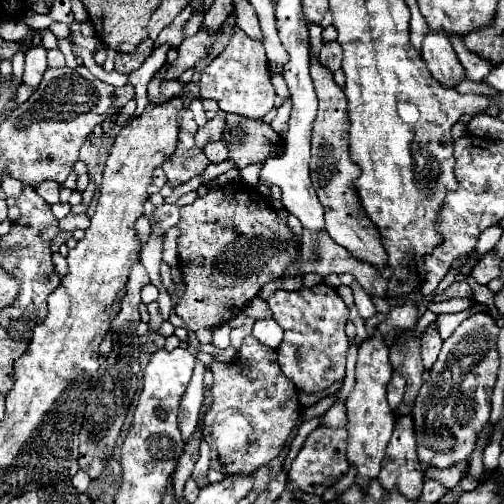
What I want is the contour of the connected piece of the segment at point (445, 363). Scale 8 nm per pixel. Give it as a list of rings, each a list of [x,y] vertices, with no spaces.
[[[476,313],[476,315],[470,315],[466,321],[462,321],[460,327],[454,331],[454,335],[444,341],[438,361],[434,363],[430,371],[430,379],[422,385],[414,403],[414,411],[412,411],[414,433],[416,433],[416,453],[418,453],[422,471],[430,467],[438,467],[438,469],[452,467],[454,463],[468,459],[470,453],[474,451],[476,437],[490,417],[490,397],[492,397],[492,389],[496,383],[498,365],[500,365],[498,349],[496,349],[498,333],[500,333],[500,327],[494,323],[494,319],[488,313]]]

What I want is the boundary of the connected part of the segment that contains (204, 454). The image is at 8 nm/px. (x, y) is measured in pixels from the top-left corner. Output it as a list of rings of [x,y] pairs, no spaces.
[[[202,438],[200,443],[200,457],[192,472],[192,478],[197,482],[200,489],[209,483],[207,472],[210,469],[210,460],[211,455],[209,445],[205,439]]]

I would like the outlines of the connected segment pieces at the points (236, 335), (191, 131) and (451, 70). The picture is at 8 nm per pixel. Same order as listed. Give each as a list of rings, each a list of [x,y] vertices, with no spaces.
[[[246,319],[246,323],[242,325],[242,327],[236,327],[236,329],[232,329],[232,347],[238,351],[240,349],[240,345],[242,345],[242,339],[252,331],[252,325],[254,325],[254,319]]]
[[[184,111],[180,121],[176,153],[162,165],[168,182],[173,186],[185,183],[192,176],[203,173],[210,165],[204,151],[194,143],[196,131],[198,131],[198,125],[192,121],[192,113]]]
[[[428,33],[422,43],[422,59],[428,65],[432,77],[452,89],[464,81],[464,67],[460,65],[450,39],[444,33]]]

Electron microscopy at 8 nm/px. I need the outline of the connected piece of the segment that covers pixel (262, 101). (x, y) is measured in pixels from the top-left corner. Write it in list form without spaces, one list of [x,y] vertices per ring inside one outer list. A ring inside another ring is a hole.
[[[234,27],[234,35],[230,45],[224,49],[220,57],[216,57],[200,77],[200,95],[214,99],[222,111],[236,113],[248,119],[262,119],[274,107],[274,85],[270,83],[268,59],[264,53],[264,45],[260,41],[250,39],[242,29]]]

